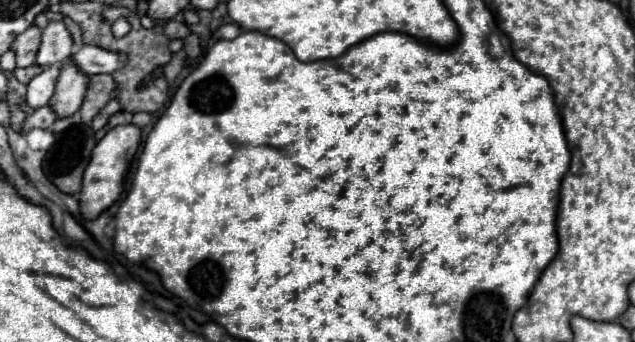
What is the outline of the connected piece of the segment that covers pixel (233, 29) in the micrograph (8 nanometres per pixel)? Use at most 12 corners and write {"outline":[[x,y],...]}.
{"outline":[[224,24],[214,32],[214,38],[232,40],[242,32],[236,24]]}

